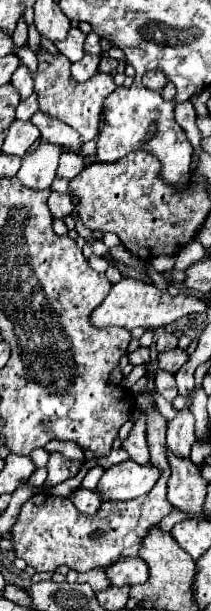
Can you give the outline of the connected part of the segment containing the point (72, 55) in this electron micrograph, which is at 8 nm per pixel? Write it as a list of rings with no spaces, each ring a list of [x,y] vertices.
[[[71,28],[67,34],[65,42],[57,42],[55,46],[59,48],[59,52],[63,56],[67,56],[71,62],[77,62],[81,56],[85,56],[83,52],[83,42],[85,42],[85,34],[79,28]]]

